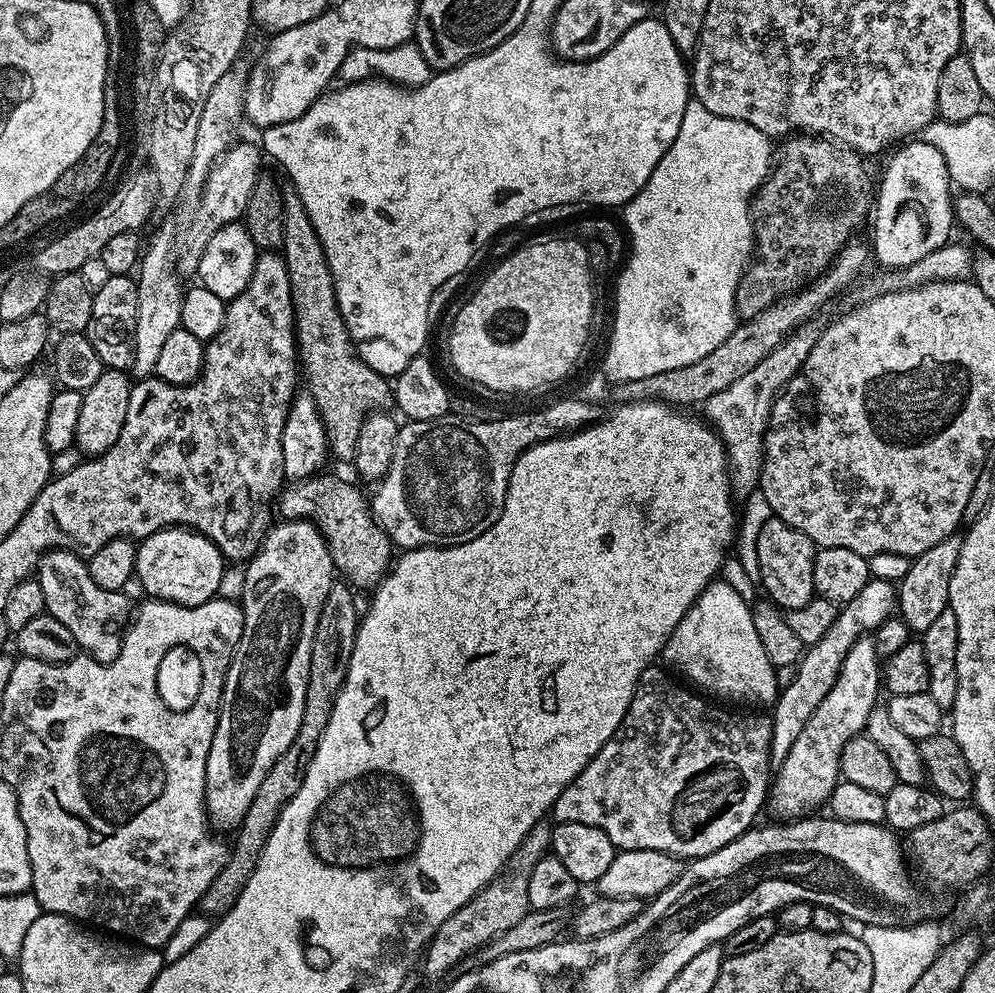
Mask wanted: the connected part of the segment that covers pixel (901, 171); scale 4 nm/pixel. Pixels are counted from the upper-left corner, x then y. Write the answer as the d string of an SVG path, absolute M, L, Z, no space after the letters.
M923 138L909 139L897 148L900 149L889 158L884 168L880 193L876 196L876 213L872 216L870 252L884 270L909 268L914 262L926 258L926 254L934 254L934 250L949 243L951 236L948 235L954 229L954 185L948 177L942 154Z

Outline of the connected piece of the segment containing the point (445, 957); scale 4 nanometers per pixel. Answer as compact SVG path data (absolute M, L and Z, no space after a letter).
M548 822L534 825L526 834L526 838L522 838L522 842L518 842L518 850L514 850L514 854L510 854L508 861L500 867L499 874L469 904L462 906L454 914L450 914L450 918L446 918L446 922L442 922L442 926L438 926L438 930L432 935L432 940L428 943L428 947L422 956L422 968L424 964L426 975L446 975L455 964L462 963L471 952L472 955L479 953L480 949L486 947L494 938L506 934L506 930L510 930L510 926L520 922L525 914L530 911L530 874L534 870L535 863L549 855L552 846L552 830L553 825Z

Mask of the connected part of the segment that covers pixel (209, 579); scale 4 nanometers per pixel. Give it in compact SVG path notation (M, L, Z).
M163 528L139 541L136 549L135 579L140 579L144 596L182 606L198 606L219 593L226 567L224 555L201 532L190 528Z

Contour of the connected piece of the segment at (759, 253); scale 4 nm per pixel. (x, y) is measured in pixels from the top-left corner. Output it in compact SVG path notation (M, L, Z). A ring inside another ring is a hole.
M807 134L793 135L783 144L784 153L781 156L779 153L768 179L752 197L754 251L736 291L736 315L741 321L762 314L774 302L793 295L805 282L819 276L832 263L836 253L849 243L851 236L848 235L864 216L864 187L868 184L868 172L859 152Z

